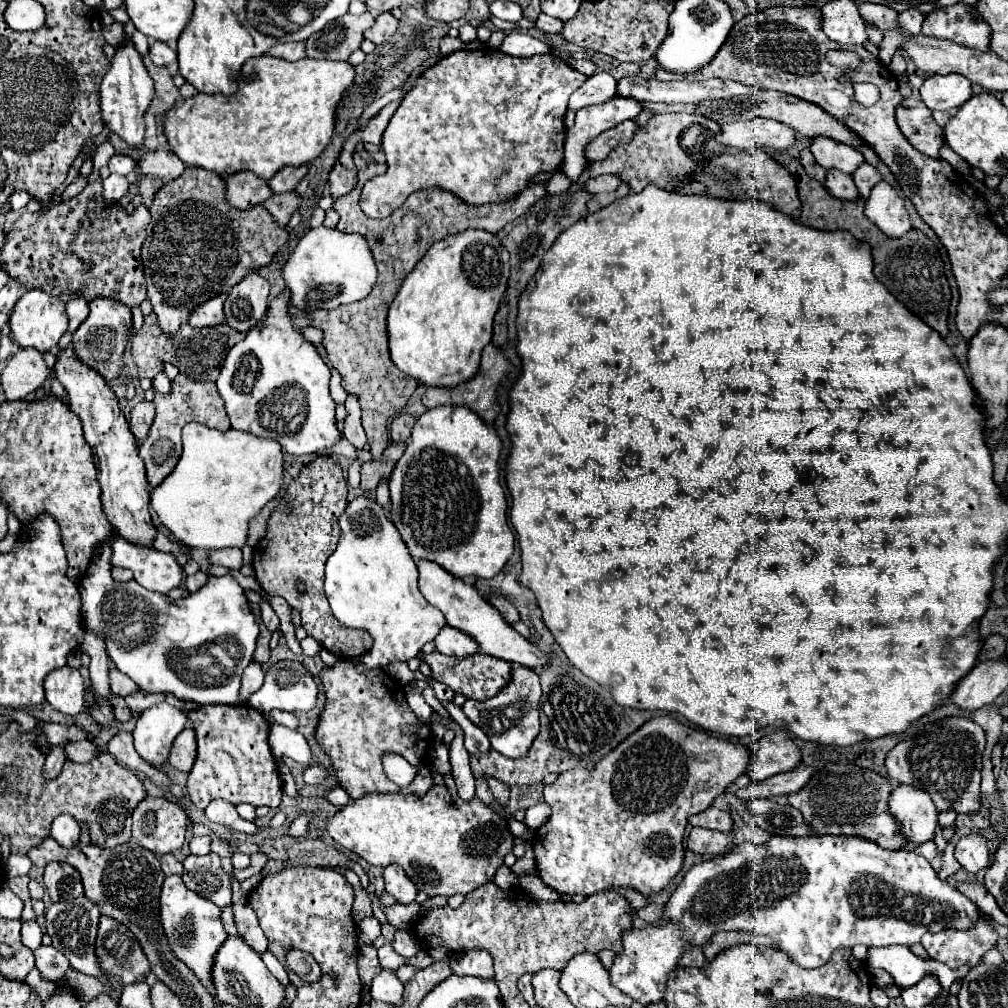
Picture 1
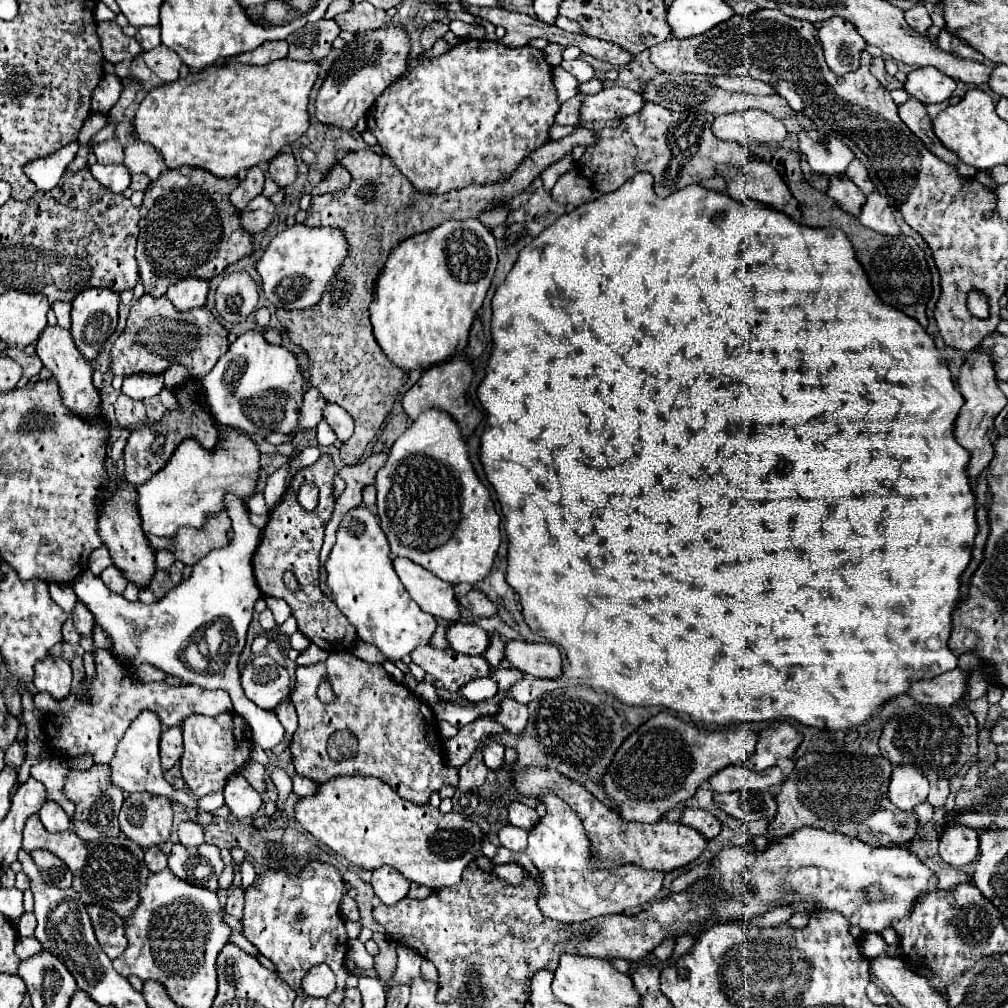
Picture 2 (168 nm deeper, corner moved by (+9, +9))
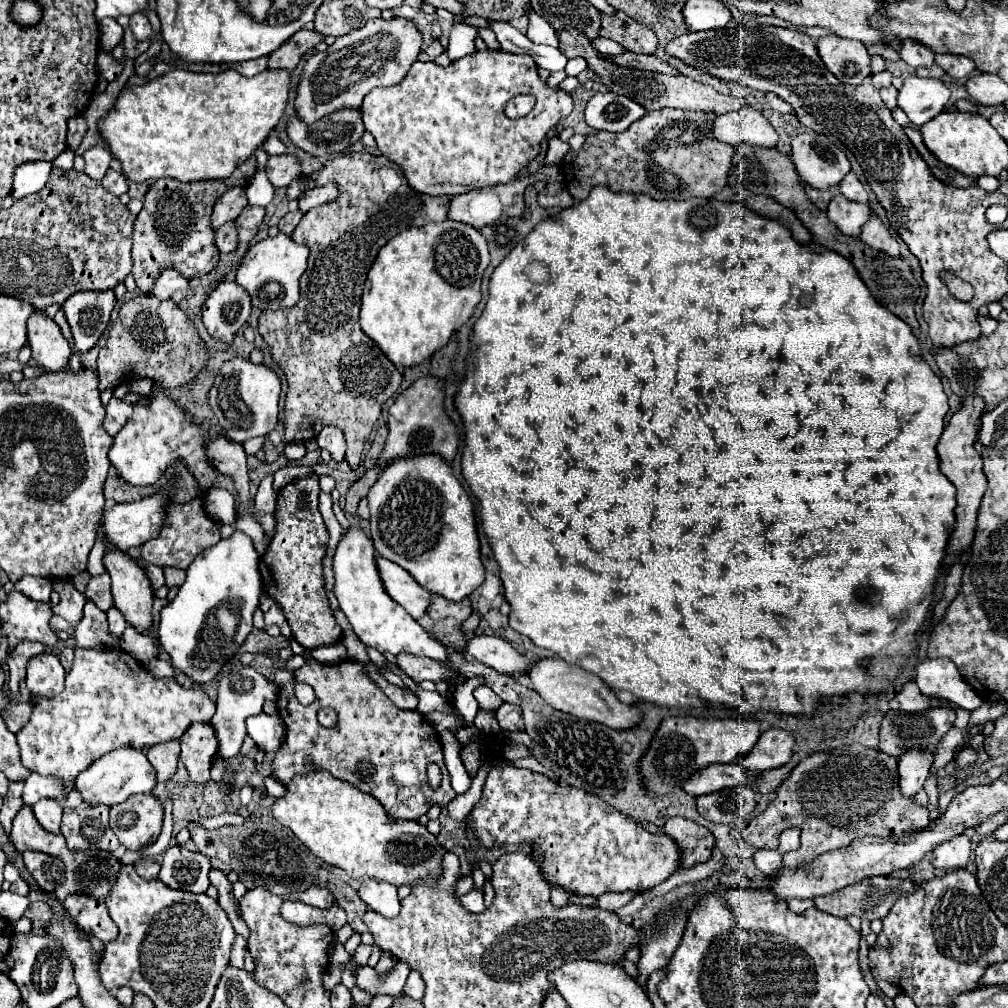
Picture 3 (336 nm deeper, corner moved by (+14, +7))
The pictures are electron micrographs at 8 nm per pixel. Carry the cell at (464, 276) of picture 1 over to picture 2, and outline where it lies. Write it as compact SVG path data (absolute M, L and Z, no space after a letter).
M479 220L443 222L433 230L401 242L401 248L395 248L389 254L387 264L377 278L375 298L369 306L373 334L385 356L395 362L397 352L401 352L403 370L427 370L433 364L463 354L469 342L469 330L473 326L477 310L483 306L495 268L497 244L493 234L485 226L481 226Z

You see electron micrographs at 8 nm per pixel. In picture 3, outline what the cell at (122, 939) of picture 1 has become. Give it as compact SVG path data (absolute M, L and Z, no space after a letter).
M72 894L64 900L64 908L88 934L100 938L104 944L116 938L116 924L108 916L108 908L102 900L86 894Z

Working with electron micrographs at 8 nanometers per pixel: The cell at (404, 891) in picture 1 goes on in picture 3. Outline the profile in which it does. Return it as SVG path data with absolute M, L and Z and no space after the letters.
M364 880L360 890L360 898L378 914L386 918L394 918L400 912L400 898L396 894L396 886L382 880Z

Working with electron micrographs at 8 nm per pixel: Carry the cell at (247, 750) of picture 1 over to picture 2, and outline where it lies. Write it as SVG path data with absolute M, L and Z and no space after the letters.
M223 712L219 716L201 716L193 714L183 720L183 738L185 754L181 758L181 776L189 790L195 796L205 796L217 790L223 790L229 776L239 772L253 752L251 728L237 712Z

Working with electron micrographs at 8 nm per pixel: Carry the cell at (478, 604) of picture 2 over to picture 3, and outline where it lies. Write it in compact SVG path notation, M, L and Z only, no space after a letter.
M432 596L426 614L432 620L432 638L436 638L446 648L456 648L462 652L468 640L462 632L462 624L472 614L470 600L466 598L458 604L452 604L442 596Z

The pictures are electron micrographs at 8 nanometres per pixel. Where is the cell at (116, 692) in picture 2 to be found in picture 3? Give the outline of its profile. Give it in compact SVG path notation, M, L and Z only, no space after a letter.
M74 648L74 662L66 674L66 688L54 698L32 696L34 710L28 724L18 732L22 764L40 776L54 776L64 784L66 794L74 788L76 776L100 756L122 748L148 748L178 740L192 724L210 722L216 706L200 688L182 688L174 678L154 678L138 660L120 648Z

